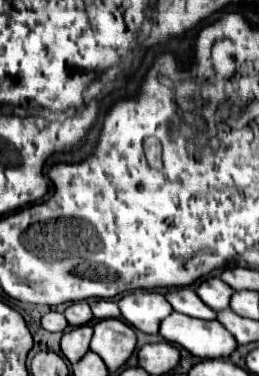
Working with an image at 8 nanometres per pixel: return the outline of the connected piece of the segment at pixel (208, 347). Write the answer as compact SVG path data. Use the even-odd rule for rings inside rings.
M171 313L165 317L159 333L169 343L177 343L201 359L227 357L237 347L231 333L227 333L217 321L203 321L183 313Z

